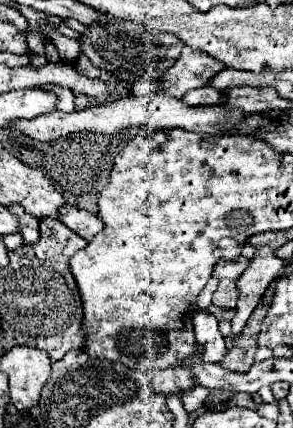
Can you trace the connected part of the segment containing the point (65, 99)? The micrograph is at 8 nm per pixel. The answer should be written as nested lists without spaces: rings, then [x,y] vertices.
[[[46,85],[42,89],[54,91],[58,95],[58,107],[60,107],[60,111],[66,111],[66,113],[76,111],[76,97],[74,97],[74,93],[70,89],[62,89],[62,87],[56,87],[56,85]]]

